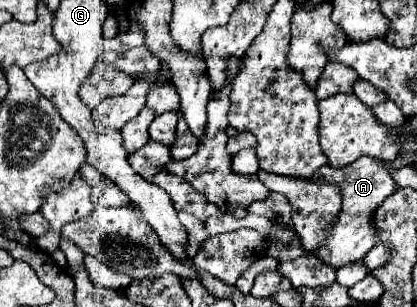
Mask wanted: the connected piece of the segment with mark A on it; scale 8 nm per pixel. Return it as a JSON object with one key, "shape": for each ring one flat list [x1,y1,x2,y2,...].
{"shape":[[360,157,360,161,354,161,354,165,348,165,344,169,330,169,324,165,320,171,312,173,308,179,312,183,334,183,342,189,342,209,338,215,338,223,332,227,332,231,324,237,320,243,320,249,312,253,316,259,324,261,326,265,332,265,334,269,340,269,352,261,360,261,366,257,366,253,376,245,376,235,372,227,372,215,382,205,386,197,390,197,396,191,396,183,390,177,390,171,372,157]]}

